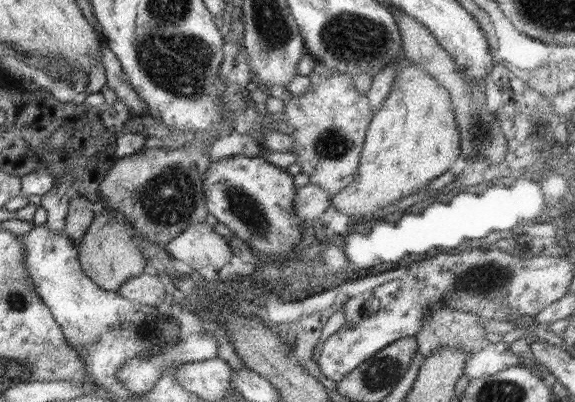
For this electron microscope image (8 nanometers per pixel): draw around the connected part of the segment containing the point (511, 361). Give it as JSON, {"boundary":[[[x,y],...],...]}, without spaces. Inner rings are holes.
{"boundary":[[[487,343],[482,350],[470,354],[464,363],[463,373],[473,381],[512,366],[520,366],[520,360],[522,356],[510,349],[510,343]]]}

